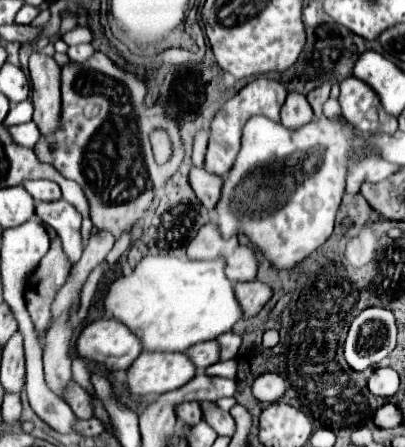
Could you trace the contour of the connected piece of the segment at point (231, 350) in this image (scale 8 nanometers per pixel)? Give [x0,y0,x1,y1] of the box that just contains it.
[216,332,242,360]

